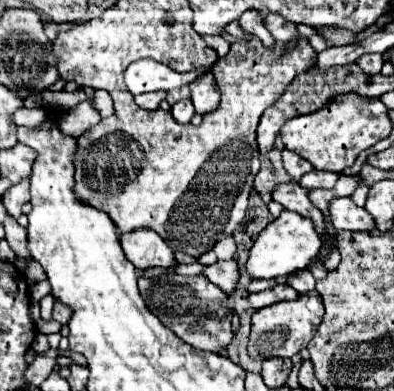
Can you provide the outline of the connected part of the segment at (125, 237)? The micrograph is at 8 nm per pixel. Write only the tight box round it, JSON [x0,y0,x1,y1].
[119,228,175,270]

